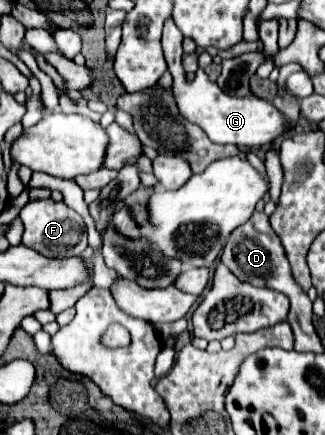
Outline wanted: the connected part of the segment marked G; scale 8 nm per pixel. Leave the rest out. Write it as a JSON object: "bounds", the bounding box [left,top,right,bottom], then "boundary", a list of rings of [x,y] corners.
{"bounds":[162,19,286,147],"boundary":[[[172,19],[166,21],[164,33],[162,33],[162,49],[168,66],[168,71],[174,77],[172,83],[172,97],[174,103],[184,119],[190,123],[202,127],[202,131],[210,137],[214,143],[232,143],[236,147],[260,147],[272,143],[276,137],[286,133],[286,119],[264,99],[258,97],[228,97],[220,91],[216,83],[208,79],[204,71],[196,71],[194,79],[190,81],[186,77],[186,71],[182,67],[181,56],[184,53],[182,48],[182,33],[172,25]]]}

